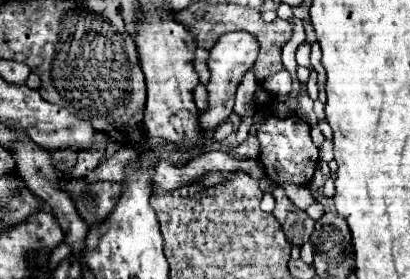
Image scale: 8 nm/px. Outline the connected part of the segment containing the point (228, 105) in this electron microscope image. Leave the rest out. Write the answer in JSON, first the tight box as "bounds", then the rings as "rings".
{"bounds":[199,30,259,130],"rings":[[[239,30],[239,32],[227,32],[221,34],[217,44],[211,48],[211,56],[209,56],[209,70],[211,70],[211,80],[207,84],[207,92],[209,92],[209,108],[205,112],[199,114],[199,124],[203,130],[209,128],[217,128],[231,112],[233,112],[233,104],[235,104],[235,90],[243,78],[243,74],[255,64],[259,52],[259,42],[253,34]]]}

